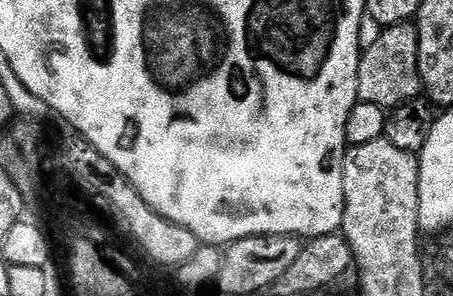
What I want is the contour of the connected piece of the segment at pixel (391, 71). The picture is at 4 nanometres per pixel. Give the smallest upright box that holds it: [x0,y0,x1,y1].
[357,23,422,110]

